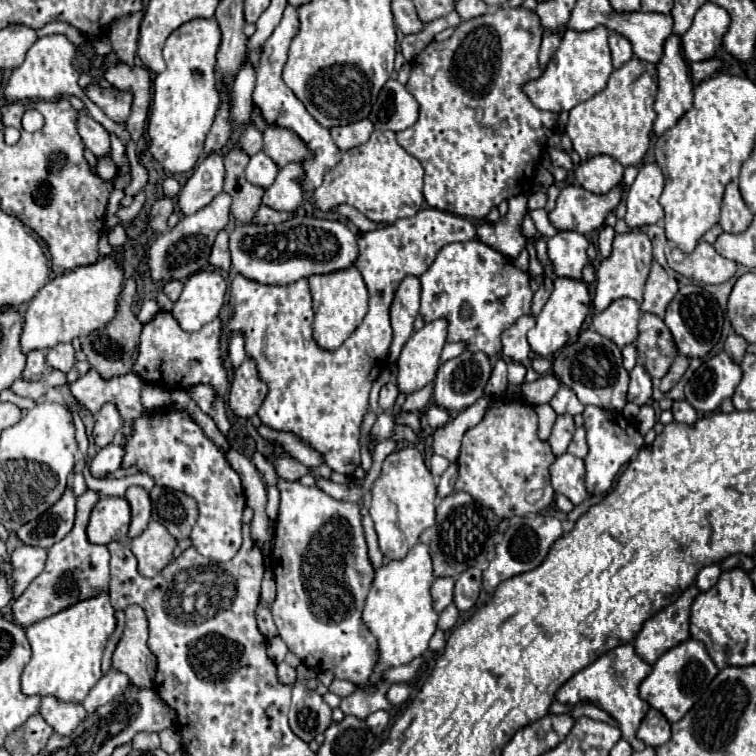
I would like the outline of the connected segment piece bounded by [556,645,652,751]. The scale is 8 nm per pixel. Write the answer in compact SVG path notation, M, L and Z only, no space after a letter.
M620 645L618 649L598 657L592 665L584 667L582 671L578 671L576 675L572 675L558 691L556 691L556 701L560 703L570 703L570 705L576 705L576 703L592 703L596 707L600 707L602 711L610 713L620 731L622 731L622 739L630 743L632 751L640 751L644 749L644 743L638 743L636 739L636 731L640 727L640 721L644 719L646 711L650 709L650 705L646 701L640 699L638 695L638 687L640 683L644 681L644 677L652 671L652 667L648 663L644 663L632 645Z

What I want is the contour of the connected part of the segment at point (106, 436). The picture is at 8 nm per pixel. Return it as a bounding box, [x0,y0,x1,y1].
[94,403,122,447]

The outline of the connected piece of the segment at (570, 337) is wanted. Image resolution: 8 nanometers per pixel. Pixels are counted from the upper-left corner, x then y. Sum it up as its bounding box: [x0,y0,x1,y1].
[528,239,590,357]

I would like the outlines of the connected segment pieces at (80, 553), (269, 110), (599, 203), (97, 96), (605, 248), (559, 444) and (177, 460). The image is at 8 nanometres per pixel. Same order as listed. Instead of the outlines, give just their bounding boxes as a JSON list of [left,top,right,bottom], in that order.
[[12,491,110,627],[252,5,342,191],[548,185,620,235],[88,85,132,123],[598,227,614,257],[550,415,574,457],[122,409,246,561]]

